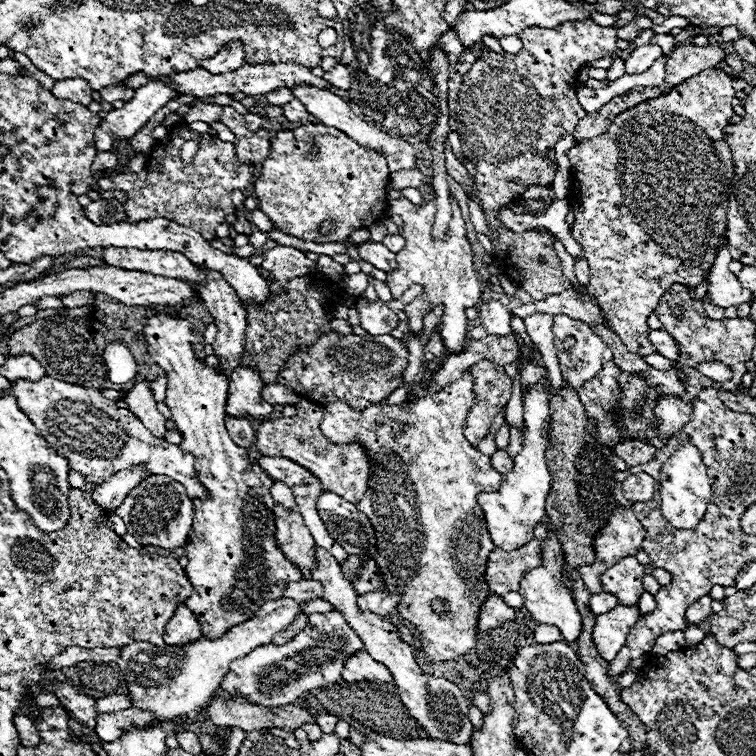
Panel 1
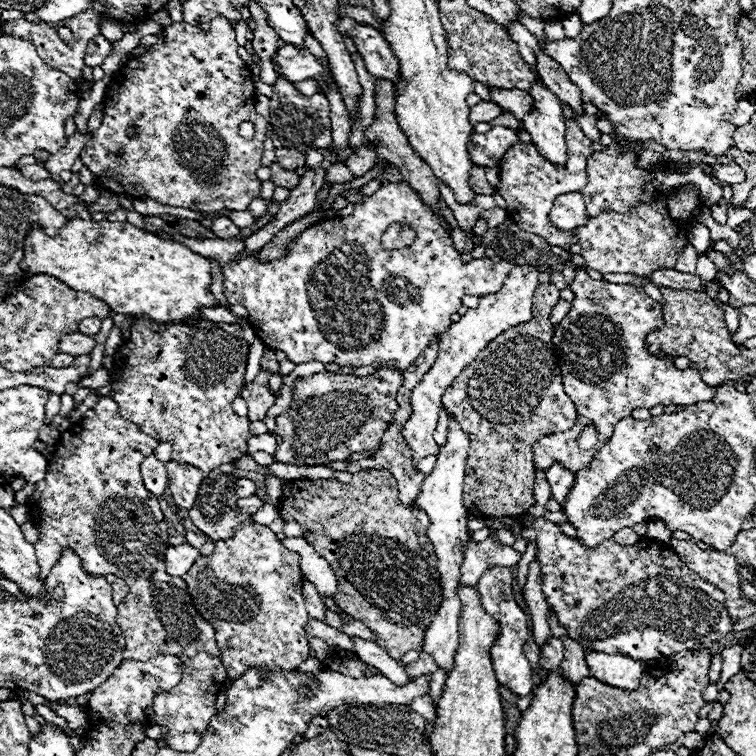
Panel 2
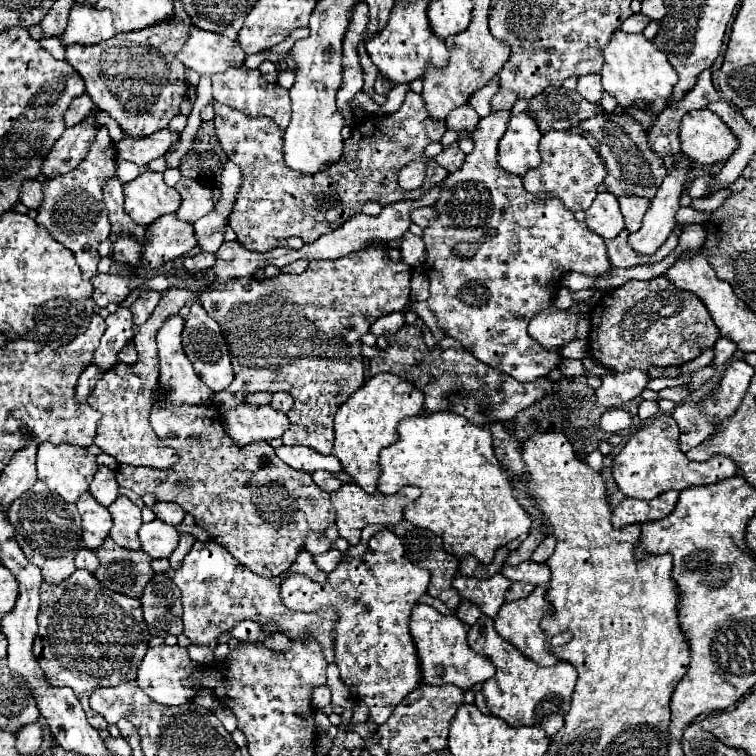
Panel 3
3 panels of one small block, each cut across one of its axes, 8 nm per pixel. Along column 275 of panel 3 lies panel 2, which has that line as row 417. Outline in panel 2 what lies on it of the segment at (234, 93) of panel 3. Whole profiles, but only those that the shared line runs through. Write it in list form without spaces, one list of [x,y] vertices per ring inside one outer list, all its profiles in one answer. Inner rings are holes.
[[[100,396],[96,406],[86,412],[80,420],[80,428],[68,430],[60,436],[56,444],[54,458],[48,464],[46,478],[36,484],[36,492],[28,500],[30,522],[40,530],[40,538],[36,546],[36,558],[40,566],[40,578],[46,578],[50,568],[58,562],[64,548],[72,548],[82,556],[82,566],[90,574],[114,574],[122,576],[122,580],[130,586],[130,594],[134,602],[126,603],[119,609],[116,622],[120,624],[126,640],[124,658],[132,660],[150,660],[158,654],[172,654],[182,660],[184,672],[182,680],[170,692],[162,692],[154,700],[154,722],[158,726],[168,728],[166,744],[174,750],[192,752],[208,730],[210,718],[216,714],[216,694],[224,688],[226,670],[222,666],[220,650],[214,640],[214,628],[202,620],[202,616],[192,606],[190,594],[186,592],[186,582],[180,576],[166,574],[164,568],[164,552],[168,548],[168,524],[162,516],[158,498],[150,494],[140,476],[140,462],[154,454],[156,440],[148,434],[140,432],[132,422],[124,420],[118,414],[118,406],[112,398]]]

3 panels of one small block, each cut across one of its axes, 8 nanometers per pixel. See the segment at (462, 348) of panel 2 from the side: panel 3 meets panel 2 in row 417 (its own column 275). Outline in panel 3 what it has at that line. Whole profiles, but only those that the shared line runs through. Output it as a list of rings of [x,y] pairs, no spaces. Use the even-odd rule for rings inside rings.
[[[250,404],[224,414],[224,430],[238,444],[246,446],[258,440],[280,438],[288,430],[288,416],[276,412],[272,406],[254,408]]]

